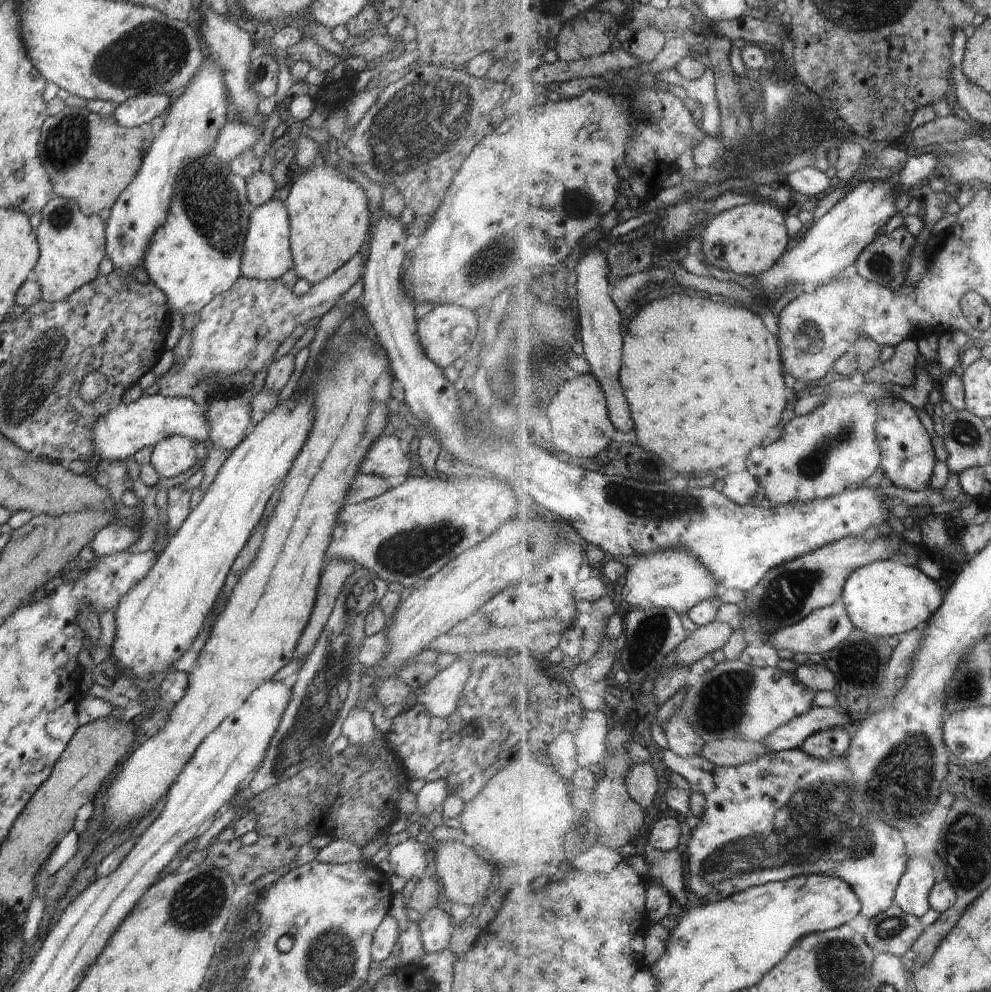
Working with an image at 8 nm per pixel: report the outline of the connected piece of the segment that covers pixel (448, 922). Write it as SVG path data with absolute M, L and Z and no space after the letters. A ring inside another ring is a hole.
M439 905L428 910L420 922L417 922L420 930L421 942L426 953L438 954L444 952L450 945L450 936L454 922L445 905Z

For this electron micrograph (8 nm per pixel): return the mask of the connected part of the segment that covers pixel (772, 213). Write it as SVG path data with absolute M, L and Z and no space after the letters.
M765 200L720 213L700 232L708 262L718 268L744 276L758 277L769 272L789 250L787 213L787 210L777 204Z

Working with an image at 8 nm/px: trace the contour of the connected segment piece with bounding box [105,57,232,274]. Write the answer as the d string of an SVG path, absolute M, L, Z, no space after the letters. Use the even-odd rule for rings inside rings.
M212 57L204 58L184 94L167 110L164 128L150 144L138 174L112 206L108 224L105 225L105 256L110 258L114 268L124 274L133 274L138 266L143 265L144 254L154 232L168 218L170 200L176 192L174 186L182 170L190 162L212 153L220 128L232 116L231 108L226 104L229 93L222 74Z

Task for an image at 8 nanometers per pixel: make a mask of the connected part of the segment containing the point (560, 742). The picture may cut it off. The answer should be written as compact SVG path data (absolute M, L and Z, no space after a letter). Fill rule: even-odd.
M567 731L550 743L548 754L545 758L550 765L556 768L556 772L560 772L562 778L570 782L571 776L580 768L577 756L575 734Z

